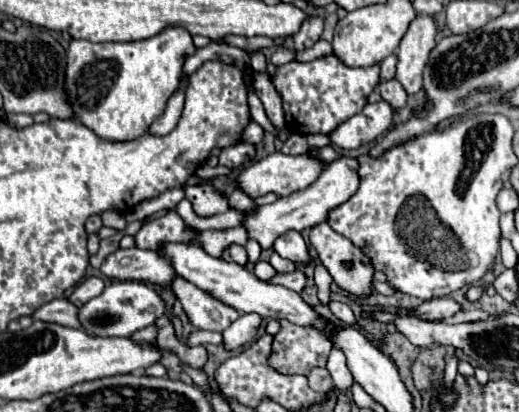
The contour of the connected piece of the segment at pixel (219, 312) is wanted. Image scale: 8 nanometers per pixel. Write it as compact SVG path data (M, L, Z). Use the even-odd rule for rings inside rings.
M174 277L170 281L170 289L176 293L178 301L182 303L184 311L188 313L190 321L208 331L224 331L232 321L240 317L240 313L226 303L210 297L202 289L198 289L194 283L188 283L182 277Z

